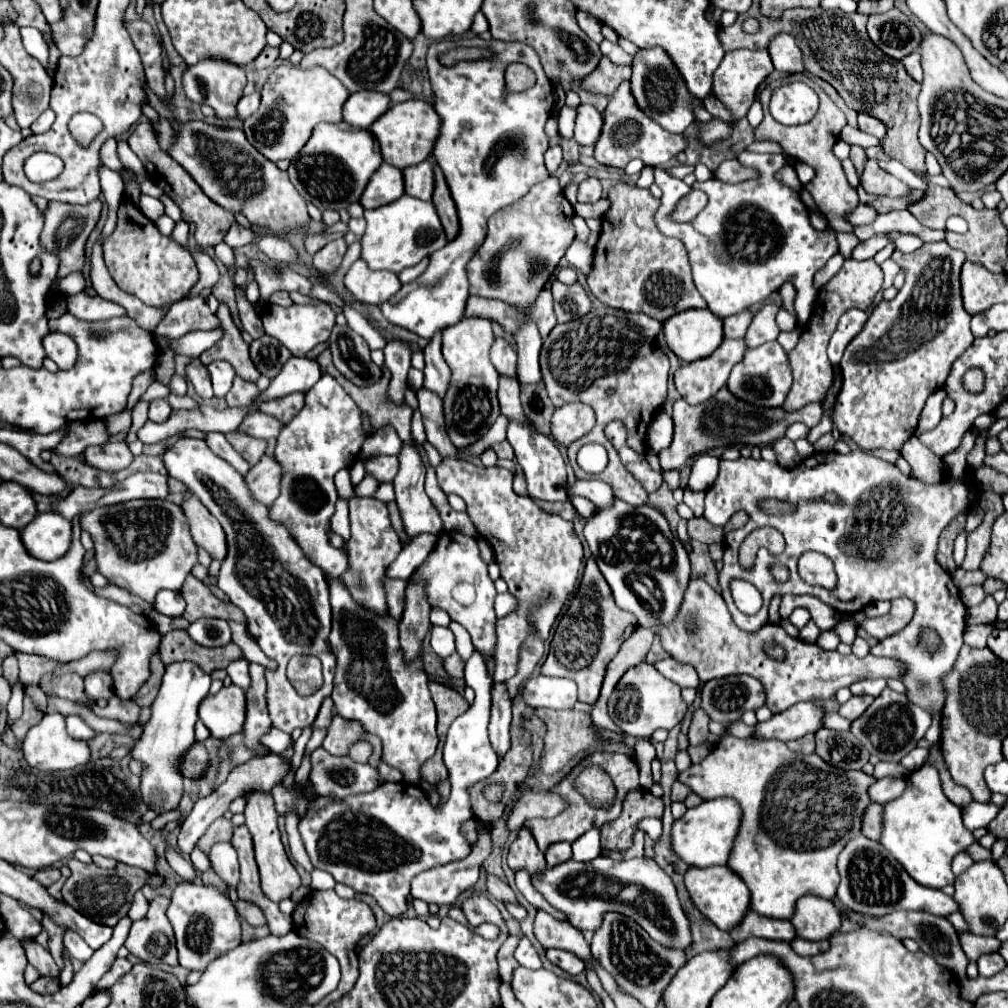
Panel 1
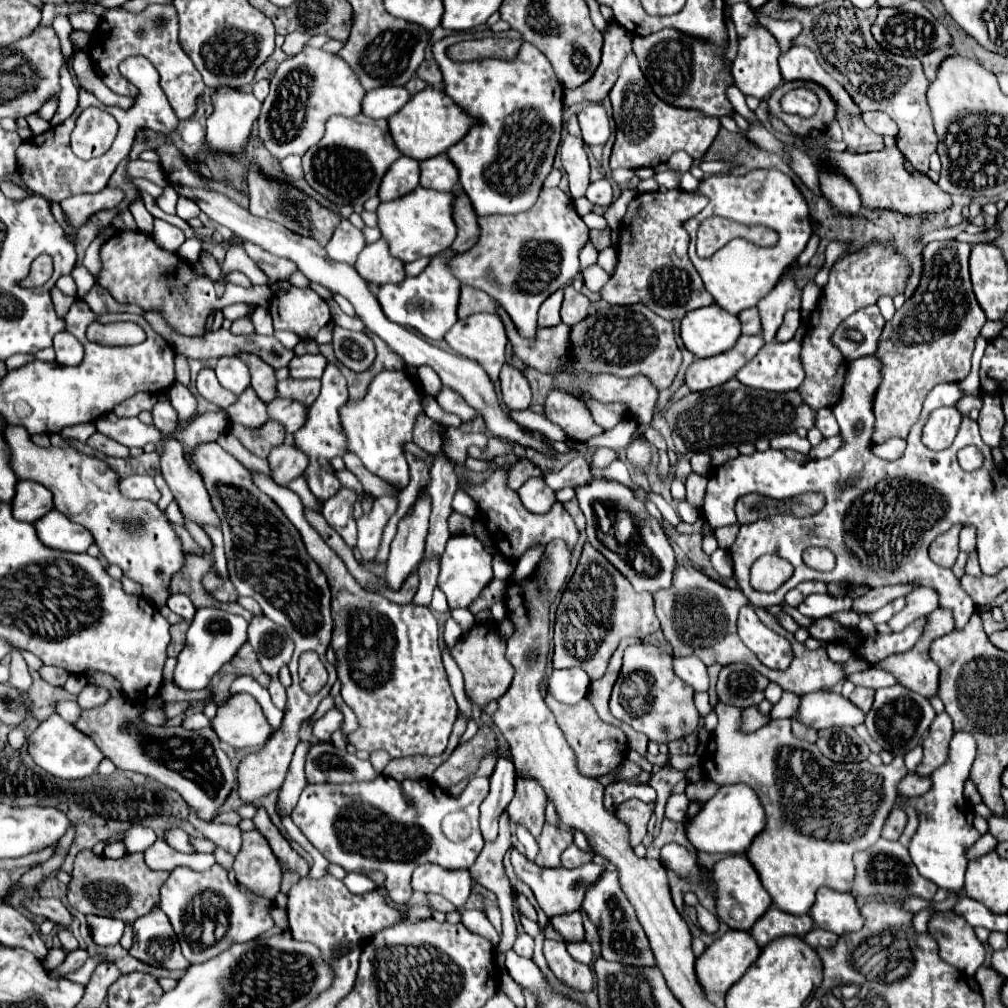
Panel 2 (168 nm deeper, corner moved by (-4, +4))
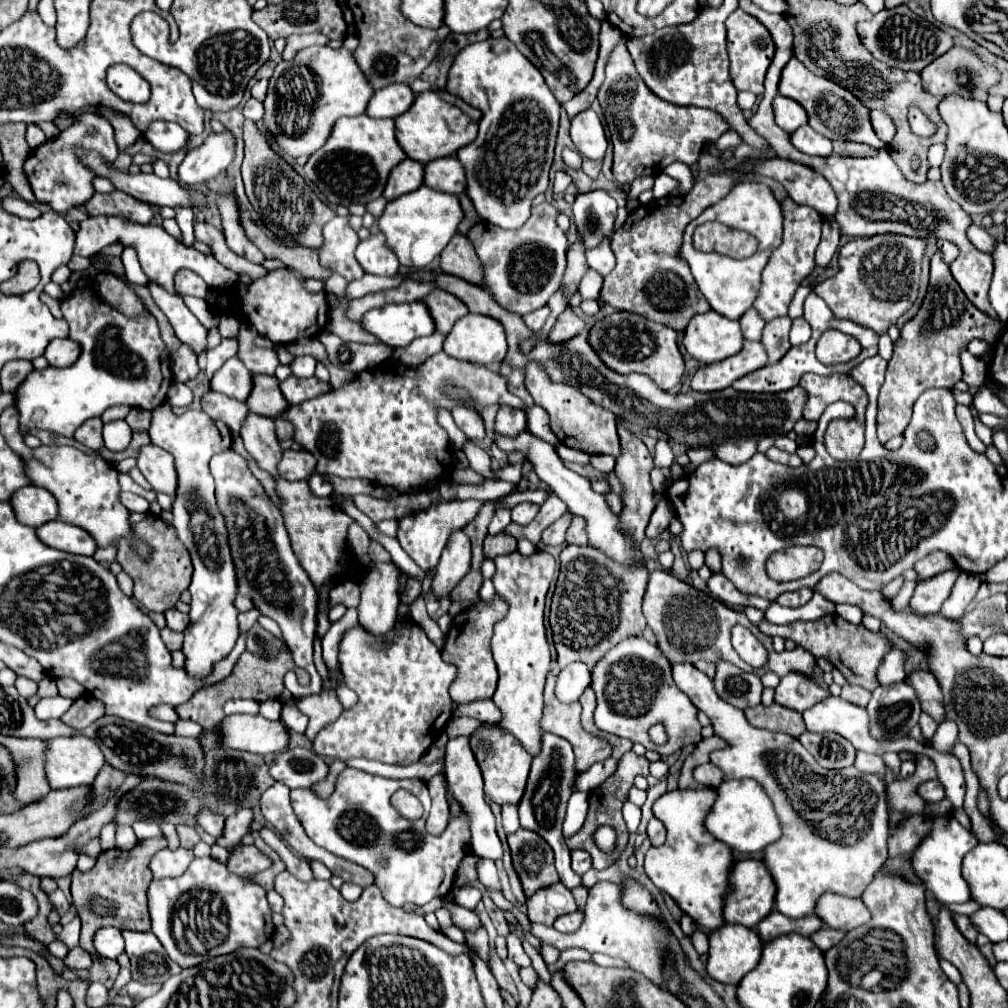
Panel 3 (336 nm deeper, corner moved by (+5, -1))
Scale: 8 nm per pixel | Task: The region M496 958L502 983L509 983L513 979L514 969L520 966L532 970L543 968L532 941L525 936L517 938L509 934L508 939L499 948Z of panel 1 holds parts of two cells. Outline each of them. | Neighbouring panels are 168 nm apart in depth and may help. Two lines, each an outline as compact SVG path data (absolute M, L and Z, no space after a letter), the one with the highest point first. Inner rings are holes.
M509 934L508 939L505 940L503 945L499 948L496 958L502 983L509 983L513 979L514 969L520 967L520 964L518 964L517 959L514 957L519 941L520 938Z
M525 936L520 938L514 957L517 959L518 964L526 967L526 969L537 970L543 968L541 958L537 954L535 947L533 947L532 941L529 941L529 938Z

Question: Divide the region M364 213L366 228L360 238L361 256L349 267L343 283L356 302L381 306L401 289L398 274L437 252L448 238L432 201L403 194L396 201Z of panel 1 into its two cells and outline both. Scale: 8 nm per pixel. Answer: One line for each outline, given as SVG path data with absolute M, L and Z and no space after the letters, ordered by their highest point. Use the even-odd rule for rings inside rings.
M403 194L396 201L377 207L377 209L365 210L364 213L366 228L360 238L360 258L367 263L368 269L389 270L395 274L401 274L403 269L417 265L425 256L437 252L447 243L448 238L432 201L423 201Z
M361 258L351 264L343 283L356 302L381 306L401 289L398 274L389 270L371 270Z

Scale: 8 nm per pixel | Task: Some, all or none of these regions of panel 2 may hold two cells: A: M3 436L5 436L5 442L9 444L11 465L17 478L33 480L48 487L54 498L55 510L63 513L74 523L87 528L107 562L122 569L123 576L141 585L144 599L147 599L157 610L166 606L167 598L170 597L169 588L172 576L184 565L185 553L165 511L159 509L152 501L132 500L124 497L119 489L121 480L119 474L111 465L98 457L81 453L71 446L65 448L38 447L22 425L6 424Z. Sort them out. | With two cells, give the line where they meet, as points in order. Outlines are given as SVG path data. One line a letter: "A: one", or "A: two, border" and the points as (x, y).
A: one

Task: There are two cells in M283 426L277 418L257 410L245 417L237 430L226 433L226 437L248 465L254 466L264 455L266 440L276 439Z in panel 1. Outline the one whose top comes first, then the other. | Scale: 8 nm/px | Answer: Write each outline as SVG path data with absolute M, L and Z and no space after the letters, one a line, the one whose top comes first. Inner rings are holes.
M257 410L245 417L241 425L237 426L236 431L249 434L251 437L256 437L256 439L268 440L276 439L283 426L281 422L277 421L277 418L260 413Z
M236 430L226 433L226 437L229 444L241 454L249 466L254 466L263 457L267 446L266 440L256 439Z

